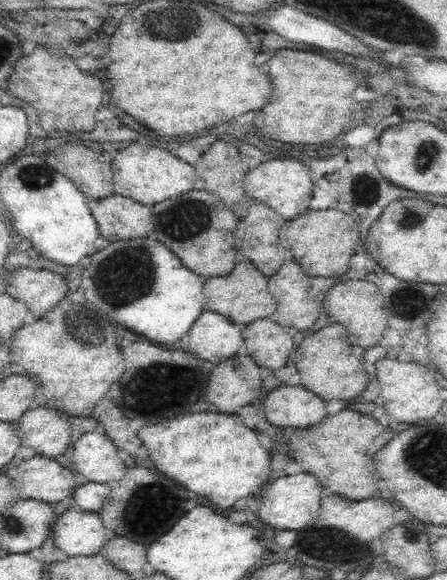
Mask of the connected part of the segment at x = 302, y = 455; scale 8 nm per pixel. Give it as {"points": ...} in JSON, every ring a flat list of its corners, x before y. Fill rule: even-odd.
{"points":[[343,409,339,411,339,414,335,416,327,416,323,422,319,422,317,426,313,428,296,428,291,429,289,443,291,450,287,450,288,454,293,454,293,458,297,460,297,464,301,466,303,472,309,472,313,476,317,476,317,480,323,484,323,488,329,488,333,494,341,494,343,498,347,498,352,501,365,500,365,498,371,498,373,492,377,490,377,472,375,472,375,452,381,450,393,436,377,424,378,420,373,420,370,416,363,414,359,411,351,409]]}

